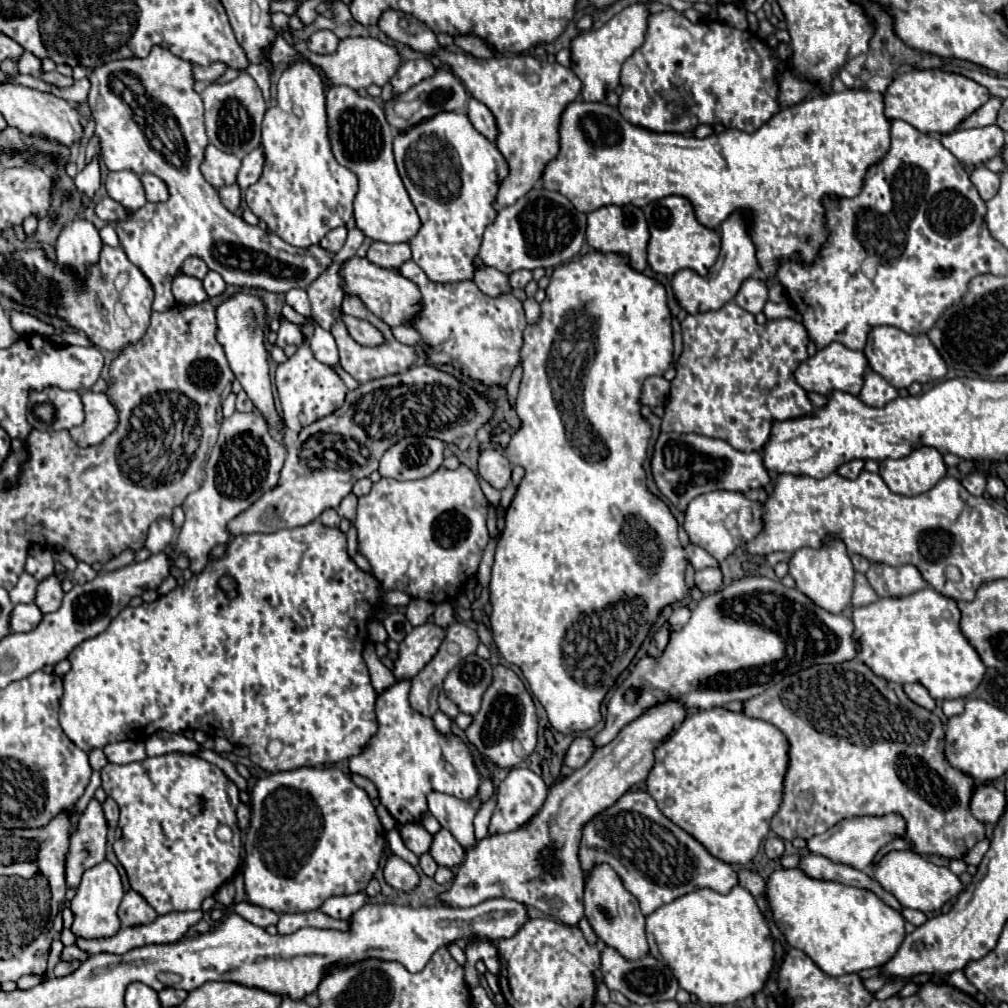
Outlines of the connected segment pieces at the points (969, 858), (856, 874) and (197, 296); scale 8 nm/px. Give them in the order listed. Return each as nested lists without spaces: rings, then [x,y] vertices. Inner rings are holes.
[[[987,839],[981,841],[981,843],[977,843],[971,851],[967,851],[967,853],[963,855],[963,861],[965,861],[965,863],[971,863],[971,865],[977,865],[977,863],[983,859],[985,851],[987,851]]]
[[[805,855],[801,857],[801,865],[799,869],[803,869],[809,877],[815,879],[827,879],[827,881],[837,881],[843,885],[851,885],[851,887],[859,887],[859,889],[867,889],[873,891],[885,905],[889,905],[895,911],[903,911],[901,903],[887,893],[875,879],[871,879],[867,873],[851,867],[851,865],[843,865],[843,863],[833,863],[831,859],[823,857],[823,855]]]
[[[183,273],[173,279],[173,295],[175,295],[177,303],[181,303],[181,305],[197,305],[207,299],[203,283],[199,279],[183,275]]]

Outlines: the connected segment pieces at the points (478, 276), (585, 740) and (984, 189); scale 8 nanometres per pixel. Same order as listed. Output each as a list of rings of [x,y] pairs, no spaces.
[[[487,265],[483,267],[475,267],[475,273],[473,273],[473,283],[485,293],[485,295],[491,295],[491,297],[497,297],[499,293],[509,293],[511,287],[507,285],[507,275],[497,271],[497,269],[491,269]]]
[[[577,737],[569,749],[567,749],[567,755],[563,759],[563,763],[571,769],[579,769],[585,765],[585,761],[593,755],[593,743],[589,737]]]
[[[983,167],[973,169],[971,183],[977,187],[983,201],[989,201],[999,191],[999,175],[989,171],[989,169],[983,169]]]

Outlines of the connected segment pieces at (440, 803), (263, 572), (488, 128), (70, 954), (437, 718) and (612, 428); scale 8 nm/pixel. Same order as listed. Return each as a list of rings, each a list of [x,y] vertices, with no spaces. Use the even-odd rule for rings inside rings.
[[[485,779],[479,785],[477,795],[471,799],[457,799],[447,793],[431,791],[427,793],[429,813],[441,823],[441,827],[449,829],[463,847],[473,847],[475,845],[473,817],[481,809],[481,805],[489,801],[491,793],[493,793],[493,785],[489,779]]]
[[[311,521],[309,525],[295,529],[281,529],[269,535],[253,533],[253,535],[233,537],[231,545],[227,547],[227,555],[223,559],[211,559],[203,569],[203,573],[193,575],[183,587],[173,589],[171,593],[159,597],[157,601],[123,609],[119,617],[115,617],[115,621],[111,621],[111,625],[99,637],[87,639],[71,651],[71,671],[63,677],[63,697],[59,711],[61,729],[85,753],[89,753],[95,747],[103,749],[109,743],[125,739],[145,741],[147,735],[153,735],[159,729],[169,733],[179,733],[183,729],[199,729],[209,737],[225,737],[233,745],[247,745],[251,751],[249,759],[269,773],[291,771],[299,767],[317,767],[359,755],[361,749],[377,731],[377,719],[375,719],[377,693],[371,687],[369,671],[363,661],[363,647],[367,639],[367,619],[385,617],[385,607],[379,597],[381,589],[377,579],[371,573],[361,571],[347,555],[345,535],[339,529],[325,527],[321,521]],[[221,575],[231,575],[237,581],[235,599],[229,599],[219,589],[217,581]],[[271,739],[279,739],[283,743],[283,751],[277,759],[271,759],[267,753],[267,743]]]
[[[471,97],[469,105],[467,105],[467,117],[479,133],[483,133],[489,141],[495,141],[497,125],[495,125],[495,119],[493,119],[491,111],[483,103],[479,103],[477,99]]]
[[[69,945],[69,947],[63,947],[59,959],[61,959],[61,961],[75,961],[75,959],[83,961],[83,959],[87,959],[87,953],[83,953],[83,951],[81,951],[79,947],[75,947],[75,945]]]
[[[437,711],[437,713],[433,715],[433,725],[435,725],[437,733],[441,733],[443,737],[449,737],[449,733],[451,733],[451,719],[449,719],[445,713]]]
[[[589,251],[577,259],[571,259],[559,265],[549,277],[549,287],[545,289],[545,293],[547,295],[541,303],[541,319],[525,327],[523,345],[519,351],[521,365],[523,365],[523,377],[519,383],[515,411],[521,419],[521,429],[511,437],[505,449],[505,455],[509,457],[511,463],[525,467],[525,477],[521,479],[515,499],[511,501],[507,509],[507,525],[501,532],[499,545],[495,551],[495,563],[491,567],[489,601],[491,601],[493,611],[491,611],[489,623],[491,623],[493,641],[499,647],[501,655],[509,663],[521,667],[525,679],[529,681],[531,693],[545,707],[551,725],[559,733],[569,735],[573,731],[587,731],[601,721],[599,709],[601,709],[601,701],[607,689],[613,685],[617,675],[623,669],[627,669],[637,649],[641,647],[643,639],[647,637],[651,625],[655,623],[655,617],[659,615],[659,611],[665,605],[681,601],[685,595],[691,595],[693,599],[701,599],[703,593],[699,589],[687,589],[685,585],[687,553],[679,545],[677,521],[667,509],[667,505],[649,493],[649,489],[645,487],[645,471],[641,467],[647,455],[647,441],[651,437],[651,425],[639,413],[641,385],[651,375],[663,375],[673,361],[673,325],[671,325],[671,309],[667,303],[665,285],[659,279],[633,269],[625,255]]]

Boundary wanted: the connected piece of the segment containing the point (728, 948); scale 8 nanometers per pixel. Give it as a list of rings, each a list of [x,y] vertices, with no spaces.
[[[735,885],[725,895],[713,889],[697,889],[683,897],[677,897],[675,901],[647,915],[645,931],[651,947],[649,953],[671,969],[681,989],[697,995],[697,999],[707,1005],[731,1005],[755,995],[761,991],[769,977],[769,971],[773,969],[773,939],[769,925],[751,893],[739,885]]]

